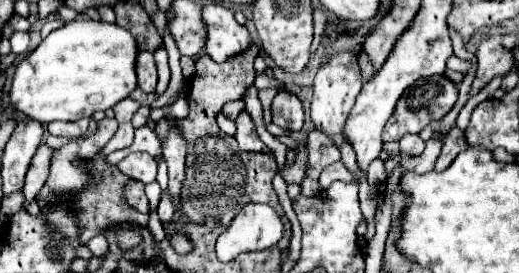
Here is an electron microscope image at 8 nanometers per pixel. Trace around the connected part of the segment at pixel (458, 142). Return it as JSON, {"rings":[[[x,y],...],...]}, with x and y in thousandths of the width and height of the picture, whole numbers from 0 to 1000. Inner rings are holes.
{"rings":[[[871,465],[867,487],[859,495],[859,516],[855,516],[855,538],[852,538],[852,560],[848,560],[844,590],[840,590],[836,626],[859,626],[871,604],[871,590],[879,582],[879,568],[886,553],[894,553],[898,538],[902,538],[902,524],[898,524],[890,480],[882,465]]]}

